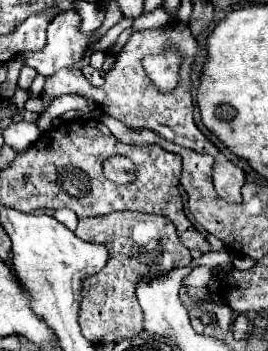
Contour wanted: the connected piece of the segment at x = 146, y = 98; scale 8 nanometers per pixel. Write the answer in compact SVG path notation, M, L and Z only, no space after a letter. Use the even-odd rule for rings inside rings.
M174 22L172 26L168 26L168 30L160 28L150 28L150 30L140 30L134 32L128 40L128 44L122 48L122 52L116 56L116 66L106 72L106 82L102 88L94 88L78 68L66 68L66 70L58 70L54 76L50 76L46 80L44 86L44 94L50 98L58 98L64 94L80 94L84 98L92 98L100 110L104 114L114 116L116 120L124 122L128 126L128 130L142 130L148 128L152 132L156 132L158 136L162 136L164 140L170 140L174 144L180 144L184 148L192 148L196 152L202 154L210 154L216 158L216 166L214 166L214 188L218 192L218 196L226 202L242 202L240 196L240 188L244 186L244 172L242 168L234 166L222 152L218 152L218 148L198 130L198 126L194 124L194 106L192 106L192 94L190 94L190 66L194 62L198 48L196 48L196 40L188 28L188 24L184 22ZM176 48L180 50L180 54L184 54L184 64L180 68L180 86L168 94L162 94L160 90L156 90L156 86L152 84L152 80L146 76L144 68L142 68L142 58L146 54L160 54L164 50Z

